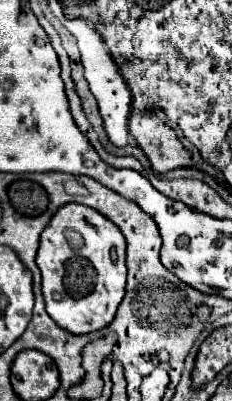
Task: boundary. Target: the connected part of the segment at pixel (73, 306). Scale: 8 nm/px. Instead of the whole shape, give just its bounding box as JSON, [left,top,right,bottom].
[36,205,126,335]

